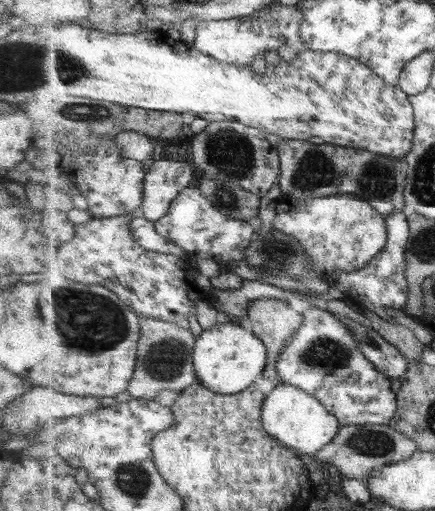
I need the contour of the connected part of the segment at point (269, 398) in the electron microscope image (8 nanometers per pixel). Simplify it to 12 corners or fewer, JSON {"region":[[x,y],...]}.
{"region":[[287,383],[266,396],[266,432],[312,457],[342,428],[315,395]]}

